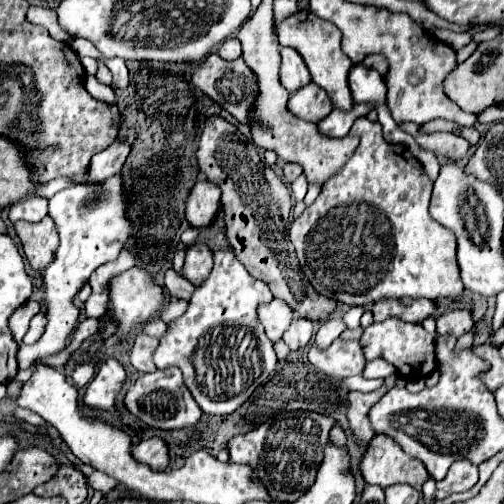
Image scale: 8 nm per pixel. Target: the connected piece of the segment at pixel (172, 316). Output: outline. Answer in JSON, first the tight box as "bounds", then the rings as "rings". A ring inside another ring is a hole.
{"bounds":[161,300,187,322],"rings":[[[173,300],[173,302],[169,302],[163,310],[161,310],[161,320],[165,320],[165,322],[173,322],[173,320],[177,320],[177,316],[181,316],[181,312],[185,312],[185,308],[187,308],[187,302],[185,300]]]}

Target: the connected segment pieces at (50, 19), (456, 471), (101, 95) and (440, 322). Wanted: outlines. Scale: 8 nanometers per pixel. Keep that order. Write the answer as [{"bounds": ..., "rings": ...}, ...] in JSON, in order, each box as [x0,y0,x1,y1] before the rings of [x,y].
[{"bounds":[27,6,71,42],"rings":[[[31,6],[29,8],[29,12],[27,12],[27,20],[31,22],[31,24],[37,24],[37,26],[43,26],[43,28],[47,28],[47,32],[53,36],[53,38],[57,38],[57,40],[61,40],[61,42],[71,42],[71,36],[59,26],[59,22],[57,22],[57,14],[51,10],[51,8],[47,8],[47,6]]]},{"bounds":[437,460,477,500],"rings":[[[457,460],[457,464],[449,468],[447,476],[437,482],[437,500],[443,500],[453,492],[465,492],[475,486],[477,480],[477,466],[473,466],[473,462],[469,460]]]},{"bounds":[85,76,115,104],"rings":[[[87,76],[87,78],[85,78],[85,90],[87,90],[93,98],[97,98],[97,100],[115,104],[115,92],[113,92],[113,88],[101,84],[95,76]]]},{"bounds":[437,310,473,336],"rings":[[[449,310],[437,318],[437,332],[441,336],[463,336],[473,328],[469,310]]]}]

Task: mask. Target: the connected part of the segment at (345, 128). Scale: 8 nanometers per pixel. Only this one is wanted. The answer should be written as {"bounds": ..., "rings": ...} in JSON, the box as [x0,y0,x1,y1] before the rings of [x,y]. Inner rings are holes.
{"bounds":[317,104,373,138],"rings":[[[355,104],[351,112],[343,112],[343,110],[333,110],[327,118],[319,120],[317,122],[317,128],[323,136],[329,136],[329,138],[343,138],[349,134],[353,122],[359,118],[359,116],[365,116],[373,106],[371,104]]]}

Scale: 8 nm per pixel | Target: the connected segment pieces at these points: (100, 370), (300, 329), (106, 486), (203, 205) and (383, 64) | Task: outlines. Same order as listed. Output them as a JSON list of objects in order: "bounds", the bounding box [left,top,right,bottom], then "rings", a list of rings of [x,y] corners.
[{"bounds":[83,358,127,412],"rings":[[[107,358],[97,366],[93,380],[87,384],[83,404],[91,410],[99,412],[117,412],[115,400],[127,380],[125,368],[119,364],[117,358]]]},{"bounds":[283,318,311,350],"rings":[[[295,318],[291,322],[291,326],[287,328],[287,332],[283,334],[283,340],[285,344],[291,348],[291,350],[299,350],[303,346],[307,346],[307,342],[311,340],[311,320],[307,318]]]},{"bounds":[86,470,118,495],"rings":[[[95,470],[91,475],[86,476],[86,478],[89,486],[94,490],[102,492],[104,495],[118,484],[114,478],[111,478],[97,470]]]},{"bounds":[185,180,221,228],"rings":[[[199,180],[187,198],[187,208],[185,208],[185,218],[191,226],[195,228],[207,228],[217,212],[221,210],[221,190],[209,182],[209,180]]]},{"bounds":[363,54,387,76],"rings":[[[381,54],[367,56],[367,58],[363,60],[363,64],[365,64],[365,66],[371,66],[371,68],[375,68],[375,70],[377,70],[377,72],[381,72],[383,76],[387,74],[387,60],[385,60]]]}]

